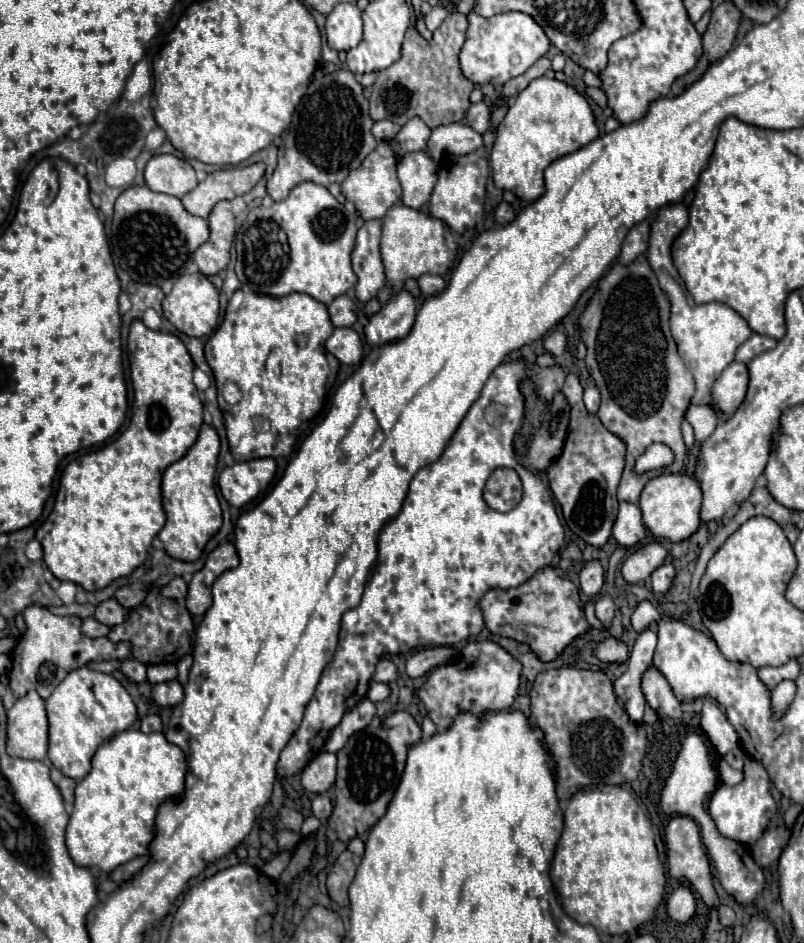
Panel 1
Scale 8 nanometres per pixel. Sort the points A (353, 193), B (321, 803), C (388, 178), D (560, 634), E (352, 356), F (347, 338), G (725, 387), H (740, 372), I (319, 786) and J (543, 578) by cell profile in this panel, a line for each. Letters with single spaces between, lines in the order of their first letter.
A C
B
D J
E F
G H
I

